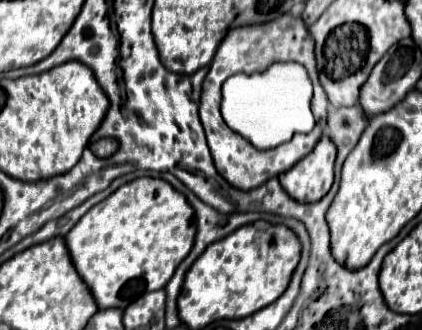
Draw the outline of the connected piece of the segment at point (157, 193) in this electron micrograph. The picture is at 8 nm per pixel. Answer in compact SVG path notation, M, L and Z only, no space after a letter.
M135 178L109 198L95 204L65 236L71 260L81 278L91 288L99 308L127 308L135 298L145 292L165 288L175 274L179 262L187 258L195 244L195 210L187 206L187 198L177 192L169 182L159 178Z

